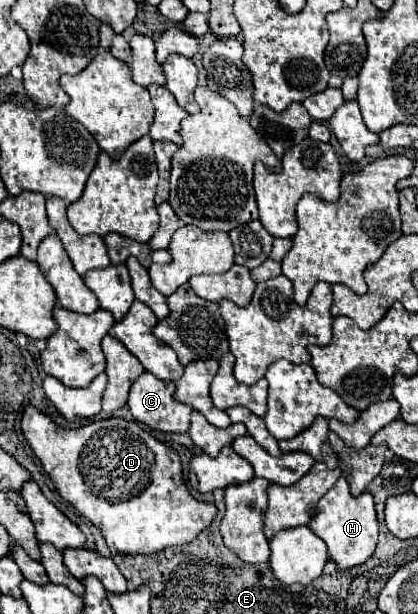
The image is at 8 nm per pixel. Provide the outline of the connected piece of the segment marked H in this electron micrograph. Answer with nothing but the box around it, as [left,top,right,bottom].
[307,472,379,570]

